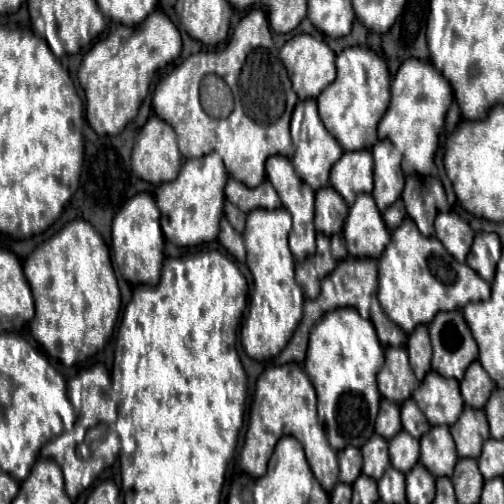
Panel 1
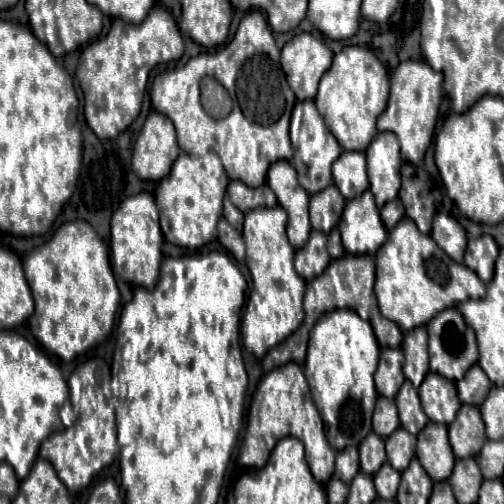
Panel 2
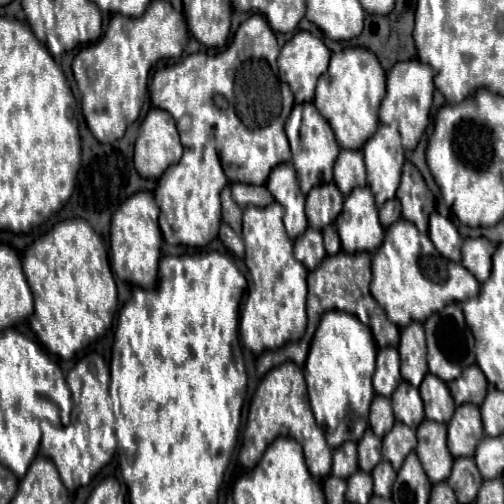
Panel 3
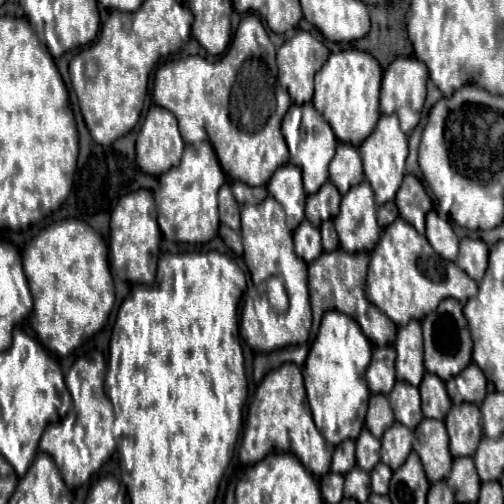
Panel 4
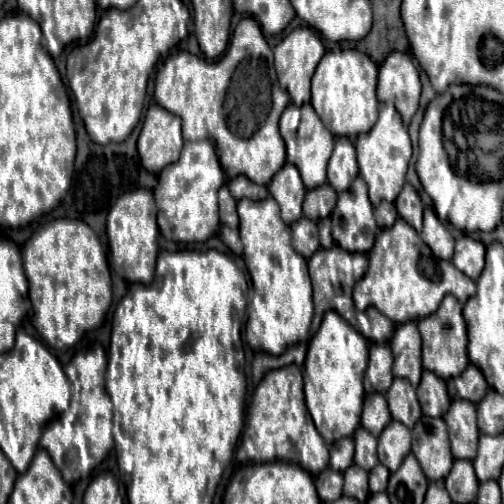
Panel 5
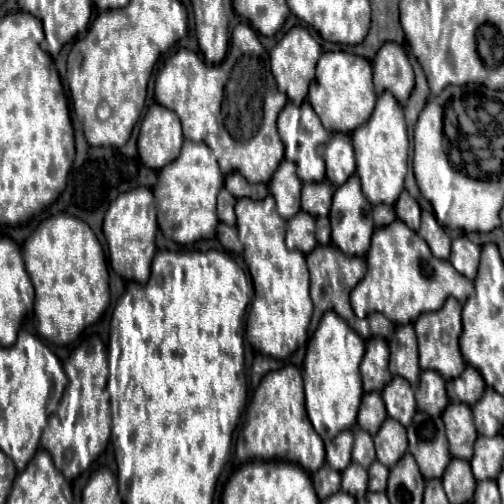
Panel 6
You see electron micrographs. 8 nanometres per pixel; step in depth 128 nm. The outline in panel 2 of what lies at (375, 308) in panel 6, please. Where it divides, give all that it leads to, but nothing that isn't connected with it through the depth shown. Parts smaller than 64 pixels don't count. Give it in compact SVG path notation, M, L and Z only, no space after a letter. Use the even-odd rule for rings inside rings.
M404 218L390 230L388 242L376 254L376 284L374 292L382 316L396 322L404 332L424 326L432 316L444 308L456 306L468 298L480 298L486 292L484 282L468 266L450 262L450 256L426 234L422 234L412 220Z

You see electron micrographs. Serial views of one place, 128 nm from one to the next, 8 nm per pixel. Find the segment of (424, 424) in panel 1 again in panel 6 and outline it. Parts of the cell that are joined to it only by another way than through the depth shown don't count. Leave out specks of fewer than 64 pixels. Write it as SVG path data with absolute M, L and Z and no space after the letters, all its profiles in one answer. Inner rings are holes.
M394 376L382 390L382 400L386 404L386 412L390 418L398 420L404 426L410 424L416 412L416 402L408 380L404 380L402 376Z

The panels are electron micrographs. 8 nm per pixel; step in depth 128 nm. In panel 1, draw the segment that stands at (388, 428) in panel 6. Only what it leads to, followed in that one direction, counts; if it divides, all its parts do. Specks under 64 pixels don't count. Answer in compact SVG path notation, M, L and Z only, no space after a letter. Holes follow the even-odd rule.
M400 430L390 442L388 442L388 448L390 448L390 462L396 470L400 472L410 472L412 466L418 462L418 456L420 456L420 444L416 438L408 436L408 432Z

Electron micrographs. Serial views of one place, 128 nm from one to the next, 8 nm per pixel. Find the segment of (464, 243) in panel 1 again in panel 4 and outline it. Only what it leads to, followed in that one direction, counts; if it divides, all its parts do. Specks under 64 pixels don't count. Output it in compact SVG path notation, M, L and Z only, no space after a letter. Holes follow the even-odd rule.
M430 210L426 214L426 238L440 256L444 256L446 260L456 260L458 238L456 238L452 226L446 220L438 218L436 210Z

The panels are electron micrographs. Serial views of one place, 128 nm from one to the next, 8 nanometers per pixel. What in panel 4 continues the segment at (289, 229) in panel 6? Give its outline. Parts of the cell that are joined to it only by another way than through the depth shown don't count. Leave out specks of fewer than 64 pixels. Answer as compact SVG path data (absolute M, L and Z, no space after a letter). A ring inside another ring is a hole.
M304 220L294 230L294 250L304 262L312 262L322 252L320 230L316 226L312 226L308 220Z

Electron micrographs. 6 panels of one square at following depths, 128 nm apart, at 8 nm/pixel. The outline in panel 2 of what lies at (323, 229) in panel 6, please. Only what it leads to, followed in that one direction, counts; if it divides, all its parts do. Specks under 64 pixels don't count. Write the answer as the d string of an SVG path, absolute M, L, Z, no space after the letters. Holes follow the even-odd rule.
M336 228L328 234L328 252L330 252L332 258L344 254L344 246L340 244L340 232Z

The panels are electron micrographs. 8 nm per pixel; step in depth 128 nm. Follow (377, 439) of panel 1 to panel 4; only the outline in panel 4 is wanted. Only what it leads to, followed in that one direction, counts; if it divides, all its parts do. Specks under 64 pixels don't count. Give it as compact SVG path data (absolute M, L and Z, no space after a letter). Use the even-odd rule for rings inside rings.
M366 428L356 440L356 462L366 472L370 472L380 462L380 440L376 440Z

